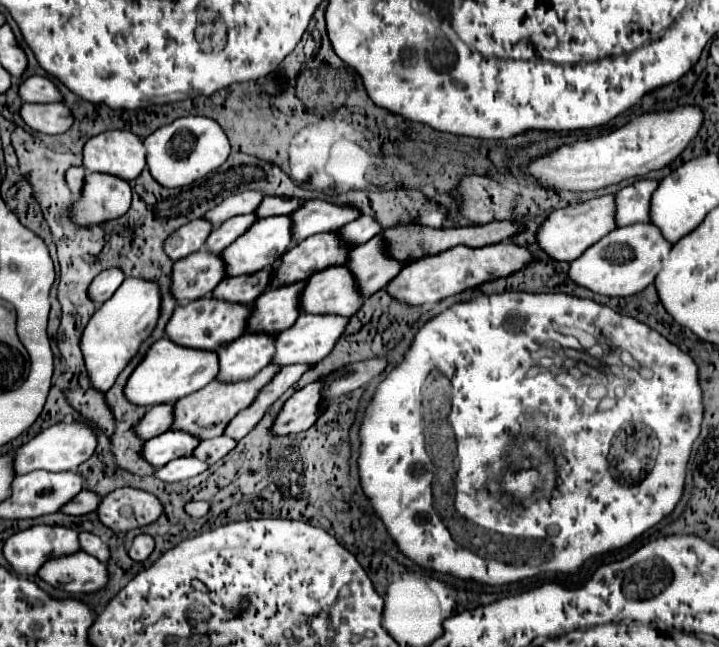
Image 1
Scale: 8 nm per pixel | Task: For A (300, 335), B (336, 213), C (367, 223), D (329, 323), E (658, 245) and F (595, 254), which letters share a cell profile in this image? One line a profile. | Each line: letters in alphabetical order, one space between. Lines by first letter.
A D
B
C
E F

